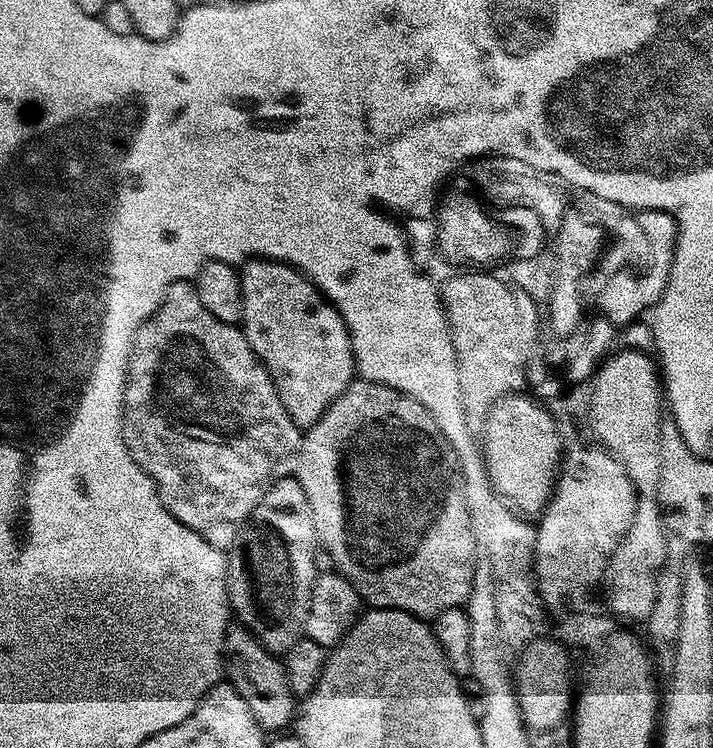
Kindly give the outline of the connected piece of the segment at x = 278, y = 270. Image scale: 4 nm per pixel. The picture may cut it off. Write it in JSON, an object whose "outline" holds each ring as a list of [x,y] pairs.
{"outline":[[[253,258],[239,269],[239,274],[244,307],[244,337],[250,342],[256,357],[266,366],[286,414],[290,414],[297,428],[307,430],[311,424],[318,422],[318,418],[322,418],[324,411],[336,401],[338,394],[347,390],[357,375],[356,355],[346,322],[336,307],[320,295],[315,284],[303,272],[288,264]]]}

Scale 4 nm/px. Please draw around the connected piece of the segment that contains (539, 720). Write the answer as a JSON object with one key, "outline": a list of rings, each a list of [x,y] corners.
{"outline":[[[542,636],[538,640],[532,640],[531,643],[525,645],[521,649],[521,656],[520,660],[518,662],[518,670],[514,672],[514,680],[516,683],[516,693],[517,693],[517,700],[519,702],[519,708],[520,708],[520,714],[521,714],[521,719],[524,721],[525,727],[528,728],[529,731],[532,732],[541,732],[544,729],[552,729],[554,726],[563,723],[565,721],[565,714],[569,713],[569,710],[571,709],[572,706],[572,696],[570,700],[570,664],[568,662],[568,655],[569,651],[567,650],[567,647],[561,642],[558,641],[557,639],[550,640],[548,639],[548,636]]]}

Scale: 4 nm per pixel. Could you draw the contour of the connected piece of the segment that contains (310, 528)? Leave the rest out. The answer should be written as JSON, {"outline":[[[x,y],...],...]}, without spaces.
{"outline":[[[284,476],[278,482],[274,482],[274,486],[270,486],[270,490],[266,490],[266,494],[262,498],[262,502],[258,502],[258,506],[254,506],[254,510],[250,514],[250,518],[246,518],[246,522],[238,530],[238,534],[234,538],[232,547],[227,549],[228,557],[228,602],[231,611],[234,613],[235,619],[248,628],[258,638],[258,642],[262,642],[262,646],[266,646],[266,650],[277,654],[283,654],[290,650],[290,646],[294,646],[294,642],[298,642],[304,637],[304,627],[306,626],[306,614],[310,610],[310,594],[312,587],[316,581],[317,572],[314,570],[314,550],[318,541],[316,531],[314,530],[314,518],[310,514],[310,502],[306,502],[306,494],[302,494],[302,486],[292,476]]]}

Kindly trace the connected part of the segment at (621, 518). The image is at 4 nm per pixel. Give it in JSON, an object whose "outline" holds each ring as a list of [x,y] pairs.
{"outline":[[[591,443],[572,444],[569,448],[567,445],[552,499],[536,524],[536,586],[545,609],[556,619],[559,639],[572,650],[582,647],[584,642],[590,650],[596,650],[614,631],[613,613],[603,599],[600,601],[600,583],[605,583],[609,560],[634,518],[638,499],[624,467],[599,443]]]}

